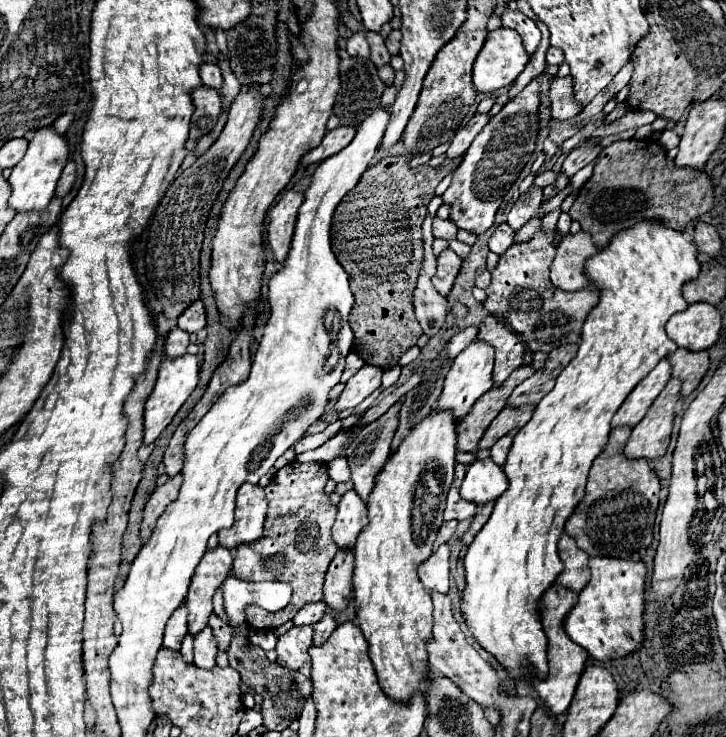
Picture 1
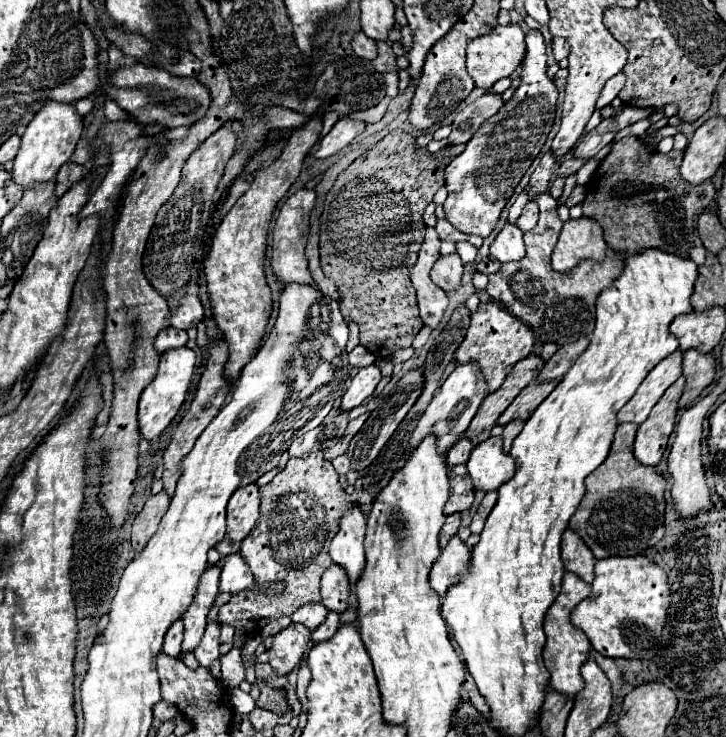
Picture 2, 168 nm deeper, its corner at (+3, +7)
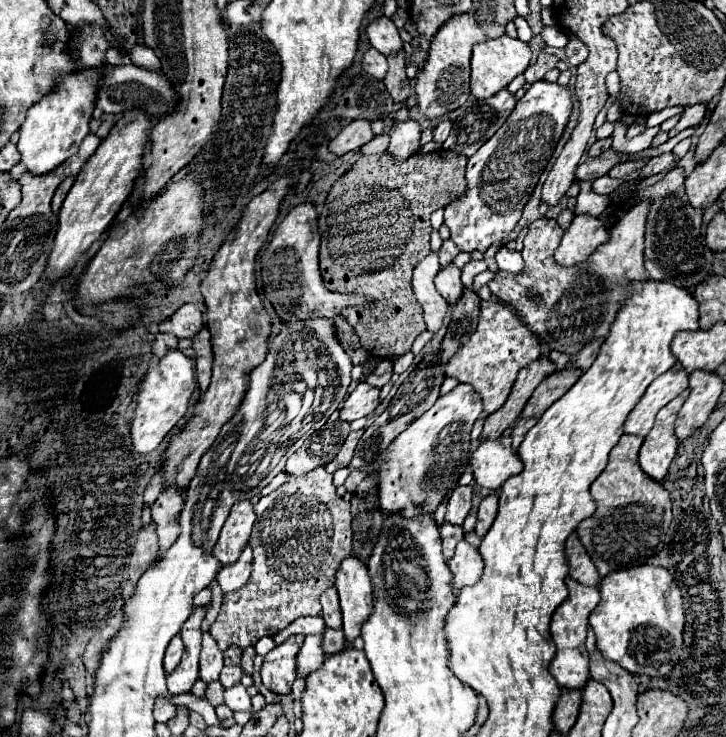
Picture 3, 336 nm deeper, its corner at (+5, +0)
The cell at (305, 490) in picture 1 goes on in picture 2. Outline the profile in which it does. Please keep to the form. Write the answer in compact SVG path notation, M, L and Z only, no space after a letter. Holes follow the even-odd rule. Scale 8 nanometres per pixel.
M314 451L314 453L308 453L306 457L298 457L298 459L292 457L284 471L280 471L268 485L260 487L260 519L258 519L256 527L250 531L250 535L244 539L242 549L240 549L246 555L246 561L254 573L258 591L255 593L247 590L232 595L230 601L221 607L217 622L220 625L228 624L235 628L241 628L244 623L252 621L252 623L256 623L258 629L249 629L249 632L261 631L262 627L266 625L266 621L274 621L284 615L290 617L296 609L300 609L308 603L318 603L320 601L320 577L322 577L324 569L328 569L328 565L332 565L332 559L328 555L328 545L330 545L336 529L340 529L340 517L344 517L344 513L348 509L352 509L352 505L354 505L352 497L346 495L346 491L340 487L338 473L334 471L332 463L324 459L322 451ZM276 581L286 583L284 593L280 593L276 597L262 595L266 591L266 587Z

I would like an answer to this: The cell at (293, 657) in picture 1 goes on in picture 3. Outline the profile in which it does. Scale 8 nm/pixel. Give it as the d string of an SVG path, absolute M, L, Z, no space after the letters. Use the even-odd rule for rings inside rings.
M290 636L286 642L278 644L272 652L264 656L264 664L260 668L262 684L276 692L276 694L288 694L292 690L292 682L296 678L296 656L302 648L304 636Z

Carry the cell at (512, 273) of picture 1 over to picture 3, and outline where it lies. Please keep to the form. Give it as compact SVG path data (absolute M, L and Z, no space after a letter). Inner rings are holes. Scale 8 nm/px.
M640 202L622 214L610 232L608 244L598 246L586 262L572 268L560 268L554 262L554 252L560 245L564 230L552 218L538 218L530 224L524 240L524 270L518 274L498 272L496 278L488 282L488 288L500 302L510 304L522 322L552 350L576 356L584 344L606 336L610 320L614 320L614 306L618 308L622 296L626 296L622 288L630 280L648 278L642 256L646 214L648 202Z

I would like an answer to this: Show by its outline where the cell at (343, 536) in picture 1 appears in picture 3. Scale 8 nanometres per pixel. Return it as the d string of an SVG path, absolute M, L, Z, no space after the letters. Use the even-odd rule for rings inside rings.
M350 554L340 562L340 568L336 572L336 590L344 614L342 630L346 638L352 642L356 636L360 636L360 628L374 606L368 568L362 560L358 560L358 556Z

